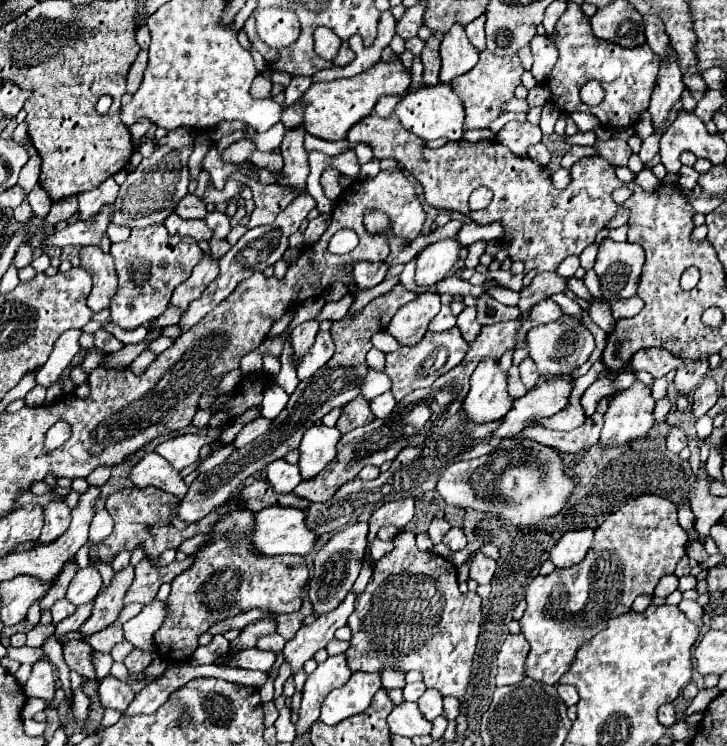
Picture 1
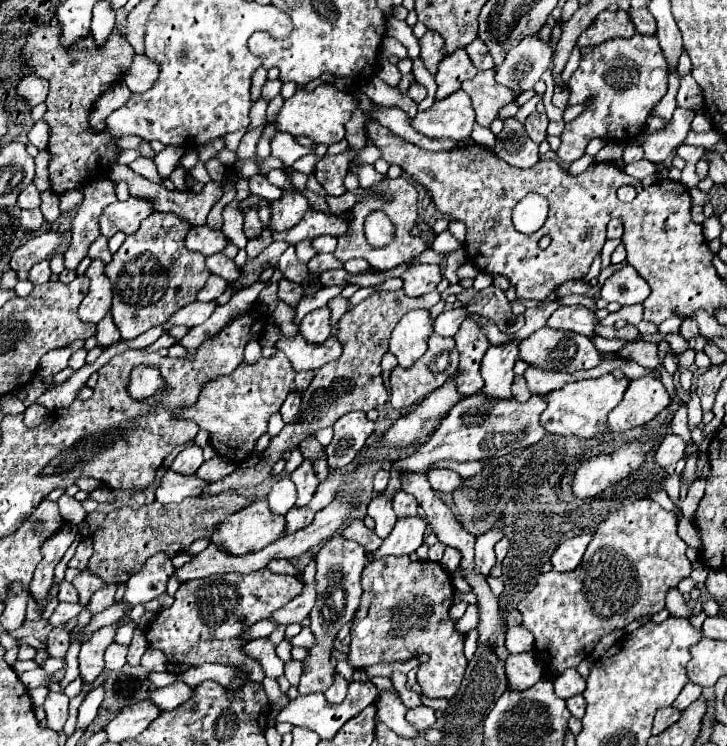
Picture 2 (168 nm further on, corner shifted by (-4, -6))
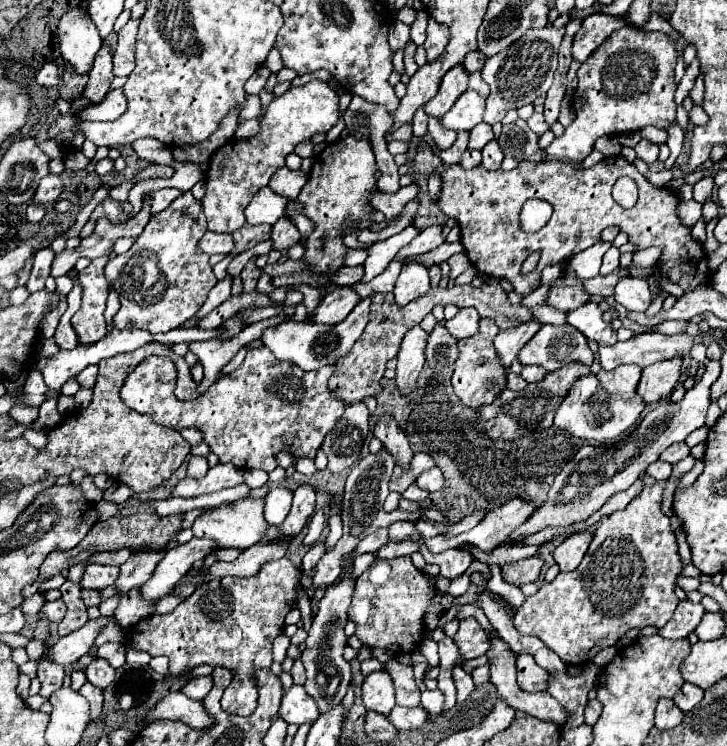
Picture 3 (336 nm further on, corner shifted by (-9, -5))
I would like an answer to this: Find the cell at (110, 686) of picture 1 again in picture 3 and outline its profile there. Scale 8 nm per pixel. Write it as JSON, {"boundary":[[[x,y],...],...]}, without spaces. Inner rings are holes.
{"boundary":[[[172,692],[166,698],[162,698],[160,702],[156,702],[156,706],[142,720],[142,724],[148,726],[154,720],[182,720],[188,726],[196,726],[196,728],[206,728],[214,722],[204,712],[200,702],[186,698],[182,692]]]}

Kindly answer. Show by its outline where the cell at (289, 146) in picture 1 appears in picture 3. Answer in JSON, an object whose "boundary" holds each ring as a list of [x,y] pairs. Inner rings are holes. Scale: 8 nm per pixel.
{"boundary":[[[282,216],[274,222],[272,242],[274,242],[274,248],[280,248],[280,250],[288,250],[290,246],[300,242],[300,232],[288,216]]]}

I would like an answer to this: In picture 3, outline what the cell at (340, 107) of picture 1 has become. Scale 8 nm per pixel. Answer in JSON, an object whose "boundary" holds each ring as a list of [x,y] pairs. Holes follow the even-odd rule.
{"boundary":[[[312,80],[304,86],[290,88],[286,94],[274,98],[270,106],[266,108],[266,116],[260,122],[260,132],[250,138],[250,140],[228,140],[222,148],[218,148],[208,164],[208,174],[206,174],[206,196],[202,200],[202,208],[208,220],[208,230],[212,232],[234,232],[246,224],[244,210],[252,196],[264,188],[274,174],[276,168],[284,166],[284,158],[294,150],[298,142],[308,140],[314,132],[328,132],[332,126],[336,126],[340,120],[340,100],[338,94],[322,80]]]}

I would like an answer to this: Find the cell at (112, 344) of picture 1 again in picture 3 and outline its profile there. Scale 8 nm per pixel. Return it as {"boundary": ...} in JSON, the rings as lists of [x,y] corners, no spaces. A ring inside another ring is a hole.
{"boundary":[[[86,366],[86,368],[78,374],[78,382],[80,382],[80,386],[88,386],[88,388],[92,388],[94,382],[96,382],[96,372],[98,372],[98,366]]]}

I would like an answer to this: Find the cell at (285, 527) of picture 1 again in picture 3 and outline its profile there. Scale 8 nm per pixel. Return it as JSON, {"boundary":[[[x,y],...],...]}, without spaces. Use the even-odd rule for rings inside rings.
{"boundary":[[[240,500],[234,504],[222,504],[220,508],[202,514],[194,526],[192,532],[196,538],[210,538],[218,542],[222,548],[238,548],[248,550],[254,546],[262,536],[266,536],[270,524],[264,518],[264,500]]]}

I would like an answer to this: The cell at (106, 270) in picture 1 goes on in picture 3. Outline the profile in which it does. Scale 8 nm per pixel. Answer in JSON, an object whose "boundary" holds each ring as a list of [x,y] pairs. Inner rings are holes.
{"boundary":[[[106,256],[96,258],[90,262],[88,268],[84,268],[78,274],[84,292],[82,292],[82,306],[72,316],[72,326],[78,334],[78,342],[84,346],[98,342],[108,332],[104,320],[106,298],[110,292],[110,284],[104,278],[106,262],[108,262]]]}

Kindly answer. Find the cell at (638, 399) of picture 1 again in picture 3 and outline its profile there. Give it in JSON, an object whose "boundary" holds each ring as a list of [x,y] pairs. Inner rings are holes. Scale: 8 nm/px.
{"boundary":[[[672,358],[642,370],[642,378],[636,388],[636,394],[642,398],[644,406],[662,402],[672,394],[680,378],[680,364],[682,364],[682,358]]]}

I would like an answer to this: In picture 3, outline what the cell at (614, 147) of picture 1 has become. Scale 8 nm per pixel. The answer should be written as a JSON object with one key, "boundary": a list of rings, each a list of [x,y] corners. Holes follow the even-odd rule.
{"boundary":[[[640,140],[636,146],[634,146],[638,158],[642,158],[646,164],[652,164],[658,160],[658,146],[648,142],[648,140]]]}

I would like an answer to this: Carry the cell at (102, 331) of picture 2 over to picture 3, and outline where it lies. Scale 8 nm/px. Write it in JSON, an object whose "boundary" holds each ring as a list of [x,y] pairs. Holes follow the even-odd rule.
{"boundary":[[[110,290],[110,296],[108,296],[108,308],[106,308],[106,322],[108,322],[108,330],[114,328],[114,314],[120,310],[120,300],[118,300],[118,294],[114,290]]]}

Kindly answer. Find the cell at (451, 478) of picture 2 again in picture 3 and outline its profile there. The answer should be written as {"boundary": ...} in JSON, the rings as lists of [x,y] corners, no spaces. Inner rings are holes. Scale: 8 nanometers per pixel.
{"boundary":[[[432,468],[432,470],[426,470],[422,472],[418,478],[416,478],[416,484],[422,488],[422,490],[428,490],[428,492],[434,492],[434,490],[440,490],[444,486],[444,474],[442,470]]]}

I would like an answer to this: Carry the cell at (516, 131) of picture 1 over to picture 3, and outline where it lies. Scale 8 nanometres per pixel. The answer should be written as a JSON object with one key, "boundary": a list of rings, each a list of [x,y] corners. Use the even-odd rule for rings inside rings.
{"boundary":[[[534,112],[530,118],[528,118],[528,126],[538,134],[538,136],[542,136],[550,126],[548,126],[548,122],[544,120],[544,114],[538,114],[538,112]]]}

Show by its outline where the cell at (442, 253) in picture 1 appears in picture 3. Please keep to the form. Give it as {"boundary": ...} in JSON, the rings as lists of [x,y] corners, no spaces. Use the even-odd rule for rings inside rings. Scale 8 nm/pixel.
{"boundary":[[[406,264],[396,280],[396,286],[394,286],[394,296],[396,296],[396,302],[400,306],[424,296],[426,292],[430,290],[430,274],[428,274],[428,268],[420,266],[420,264]]]}

